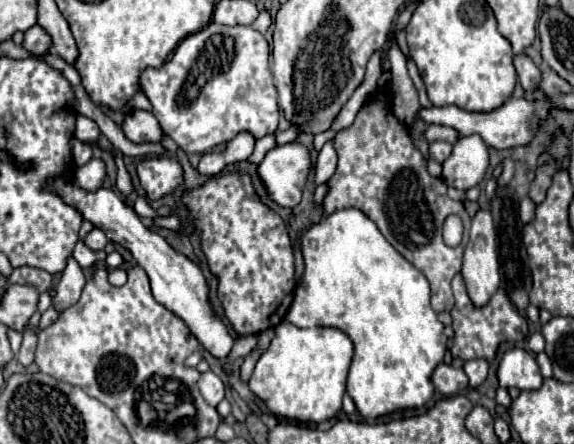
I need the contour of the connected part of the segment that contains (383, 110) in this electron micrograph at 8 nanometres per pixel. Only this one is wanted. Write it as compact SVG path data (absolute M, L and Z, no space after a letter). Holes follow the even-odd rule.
M385 91L369 97L359 109L351 127L339 131L333 137L339 163L335 175L327 181L327 195L323 201L323 215L331 215L339 209L355 207L363 211L383 233L383 237L419 271L425 273L431 283L431 307L441 311L453 309L451 279L461 271L461 259L467 245L471 217L461 201L453 201L447 195L447 185L439 177L427 173L427 161L413 145L411 135L403 123L397 121L389 107L389 95ZM449 215L457 215L463 221L463 241L459 247L447 247L441 237L443 221Z

